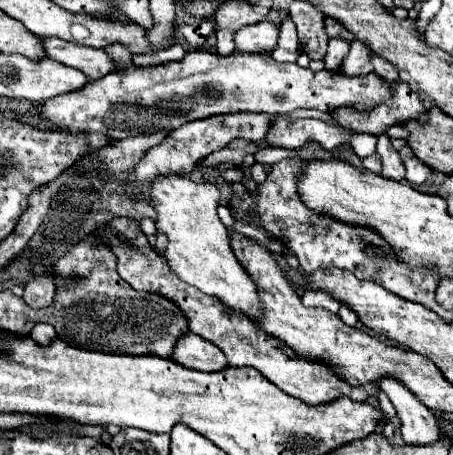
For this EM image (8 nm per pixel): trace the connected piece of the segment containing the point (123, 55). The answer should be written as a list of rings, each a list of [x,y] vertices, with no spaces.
[[[112,44],[112,48],[104,48],[104,52],[116,60],[116,70],[124,70],[132,64],[132,52],[128,52],[122,44]]]

